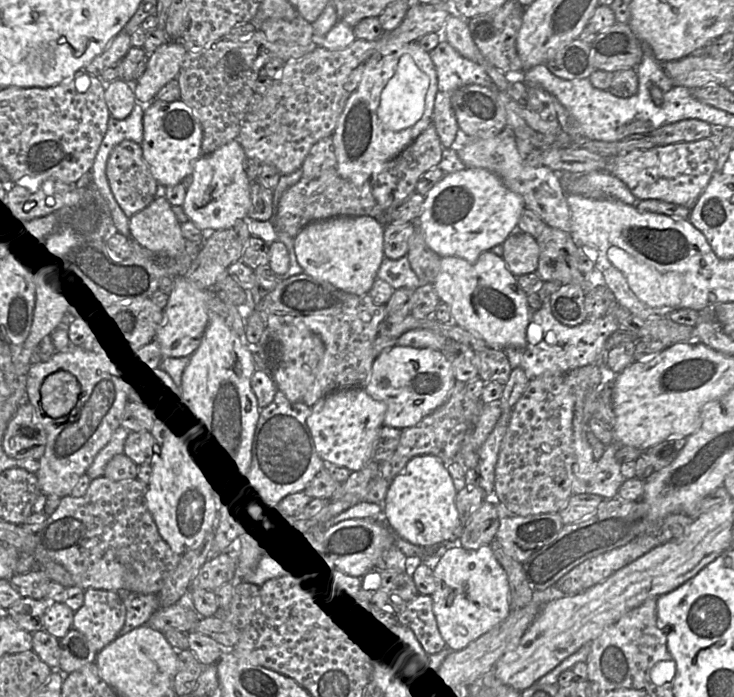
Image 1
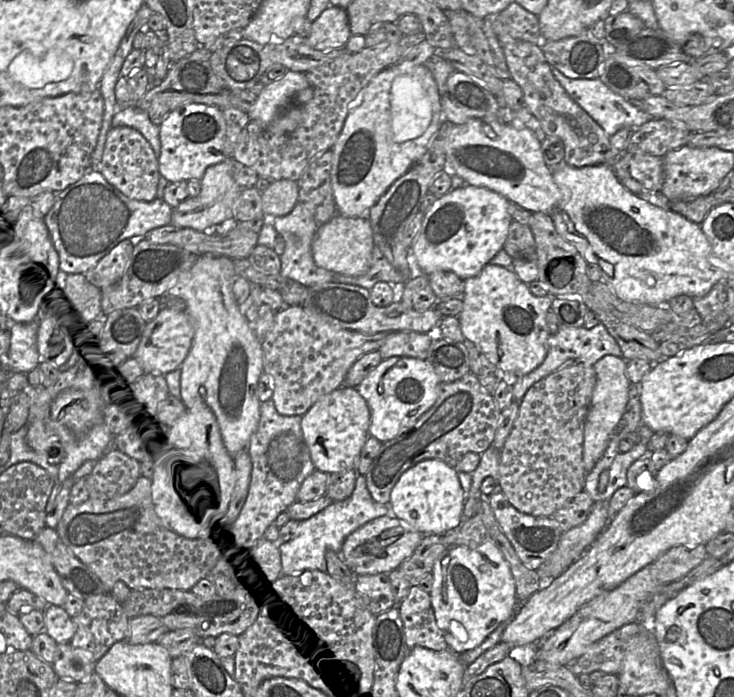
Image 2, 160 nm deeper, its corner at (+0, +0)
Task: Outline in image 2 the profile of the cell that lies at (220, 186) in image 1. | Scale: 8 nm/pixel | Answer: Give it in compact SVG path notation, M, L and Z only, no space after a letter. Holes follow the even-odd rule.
M226 158L218 164L209 166L200 181L200 193L196 197L185 199L173 209L170 225L178 229L190 228L203 232L211 226L233 221L232 206L241 191L232 176L234 165L232 158Z

